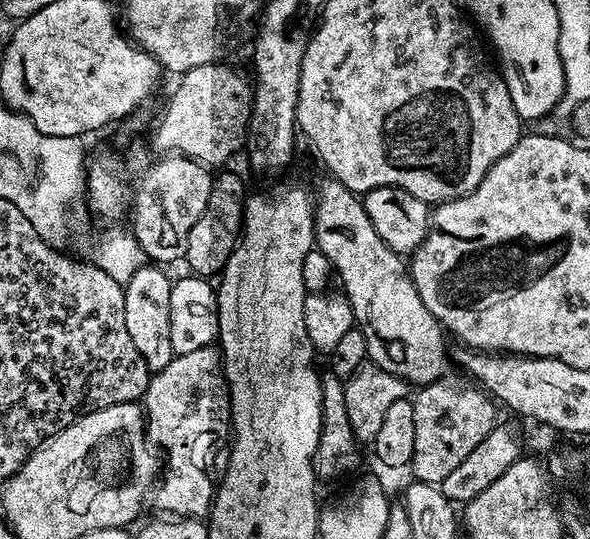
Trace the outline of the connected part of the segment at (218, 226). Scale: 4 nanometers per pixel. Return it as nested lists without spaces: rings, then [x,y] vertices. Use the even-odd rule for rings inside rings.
[[[222,172],[211,181],[205,214],[201,214],[201,218],[197,218],[197,223],[193,225],[193,230],[189,230],[185,264],[191,267],[188,269],[194,275],[204,278],[215,278],[222,273],[243,231],[243,206],[247,203],[249,189],[243,185],[243,180],[237,173]]]

